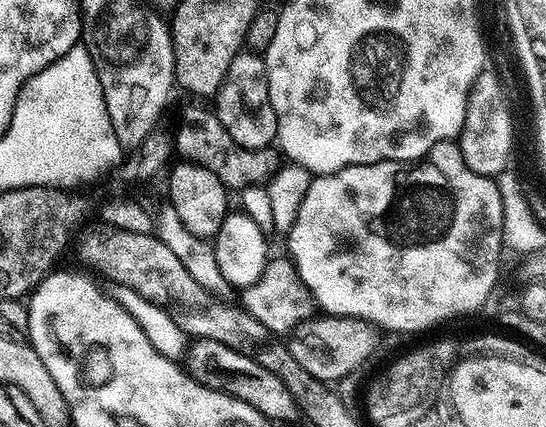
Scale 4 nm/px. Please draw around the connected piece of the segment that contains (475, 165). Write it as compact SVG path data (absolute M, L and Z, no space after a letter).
M485 70L474 78L466 102L466 118L458 137L462 158L474 174L496 178L500 173L509 171L512 160L512 114L508 110L500 76L491 70Z

